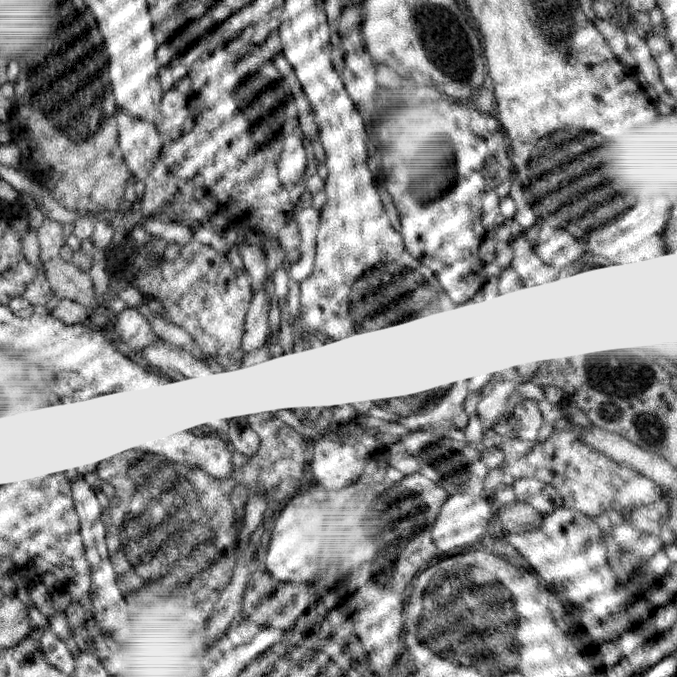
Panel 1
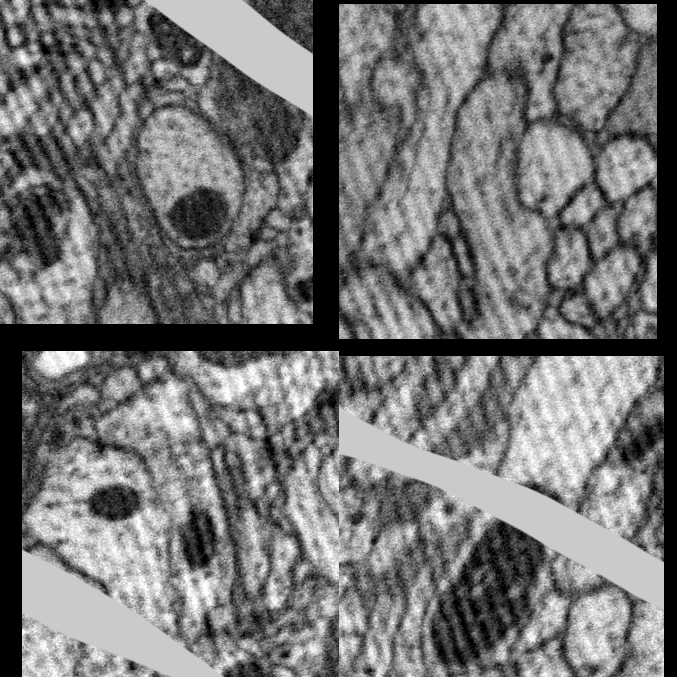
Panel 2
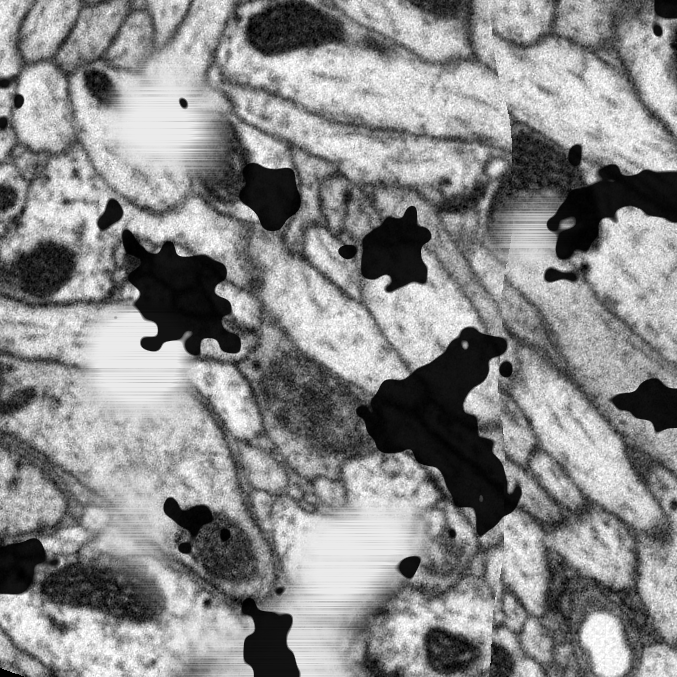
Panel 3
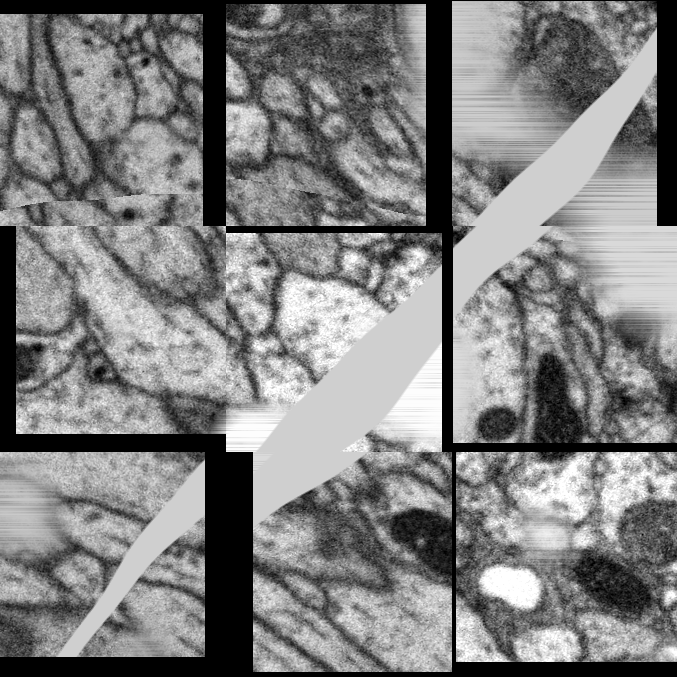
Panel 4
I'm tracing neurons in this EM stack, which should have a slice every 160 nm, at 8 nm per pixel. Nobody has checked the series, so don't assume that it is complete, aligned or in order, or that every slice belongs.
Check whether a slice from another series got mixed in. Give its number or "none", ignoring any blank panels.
1

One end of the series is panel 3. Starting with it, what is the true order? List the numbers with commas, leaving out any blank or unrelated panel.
3, 4, 2

